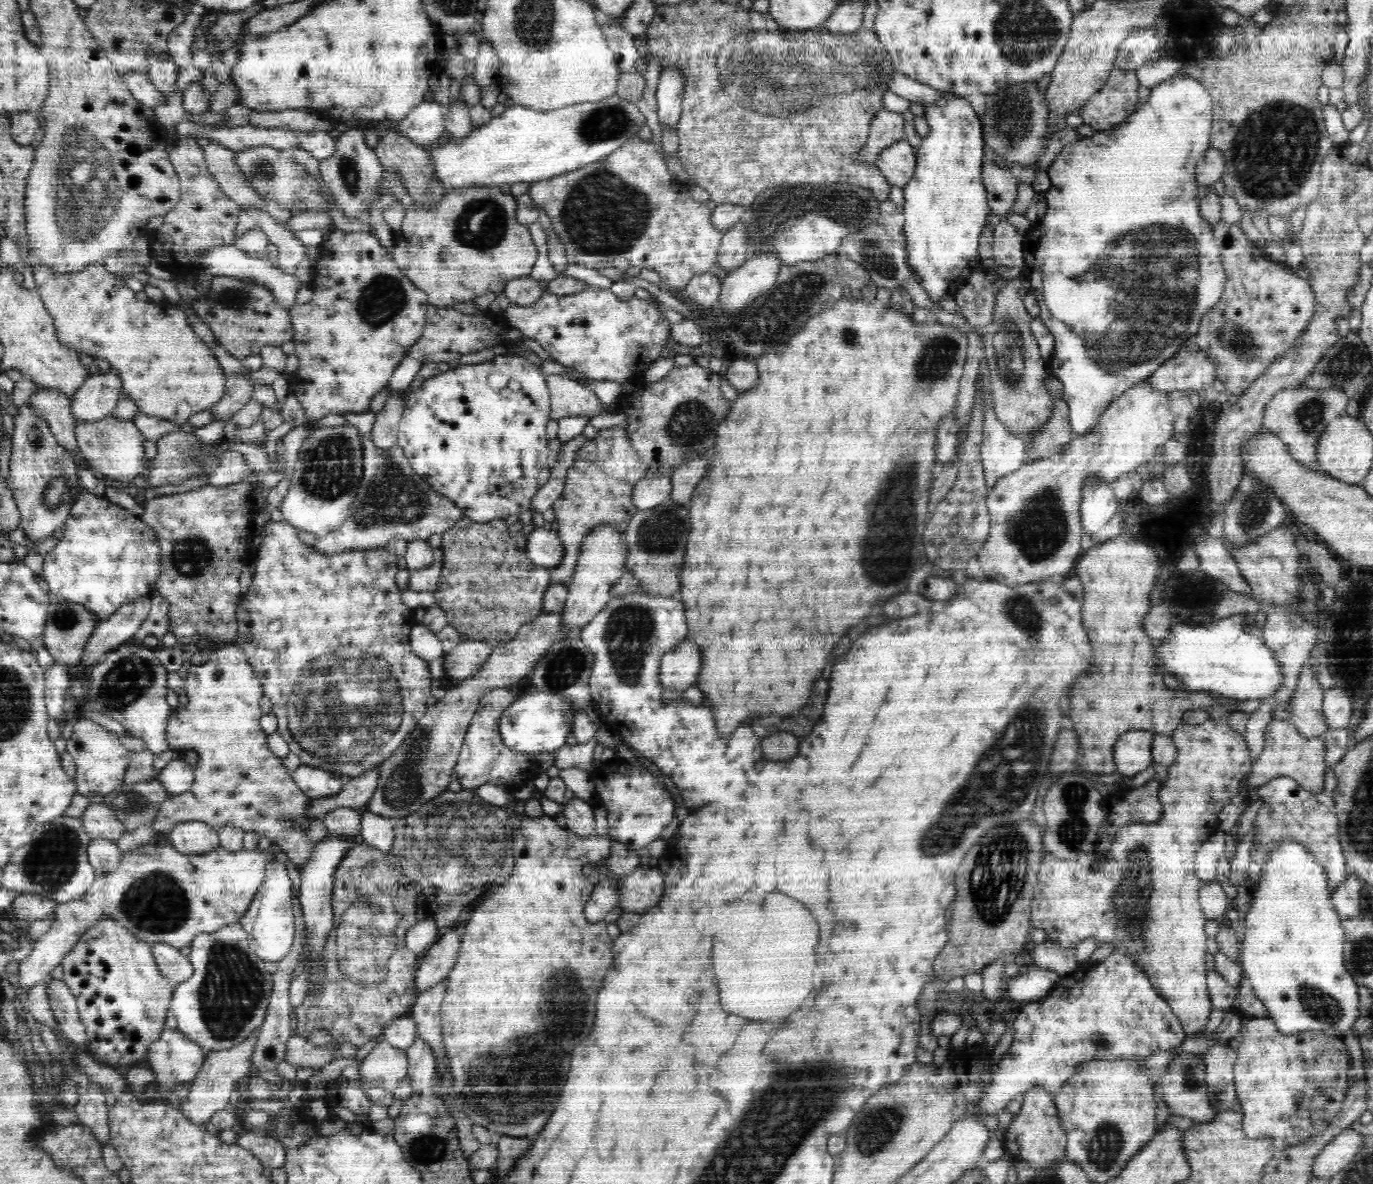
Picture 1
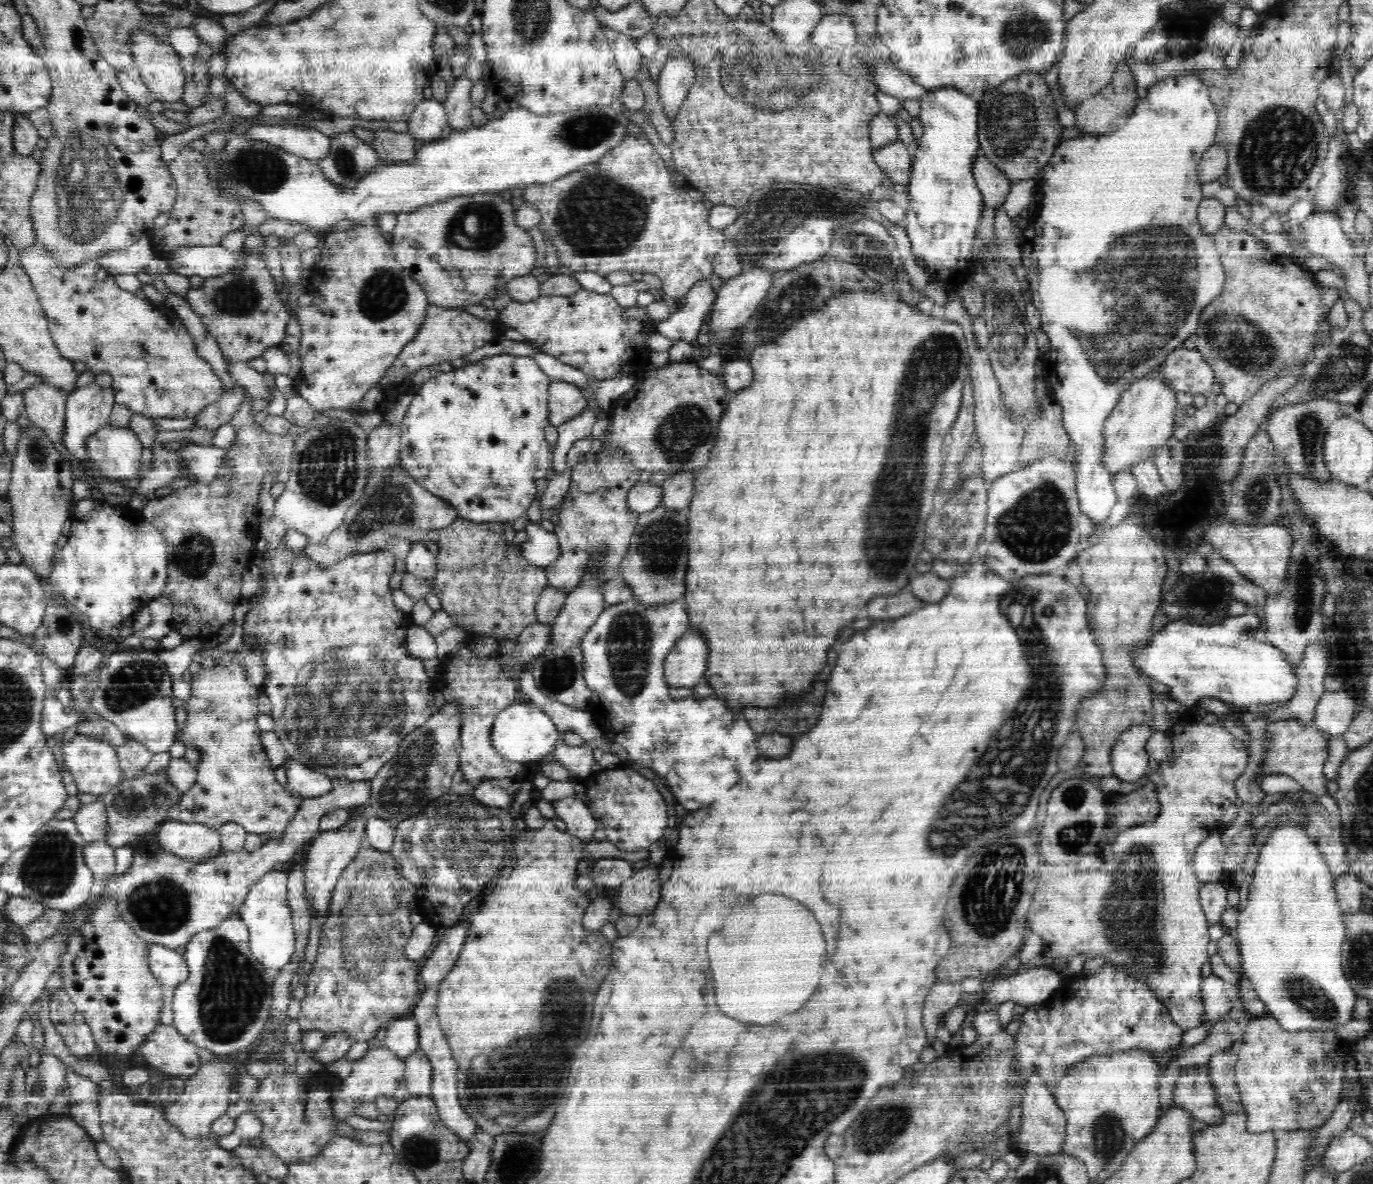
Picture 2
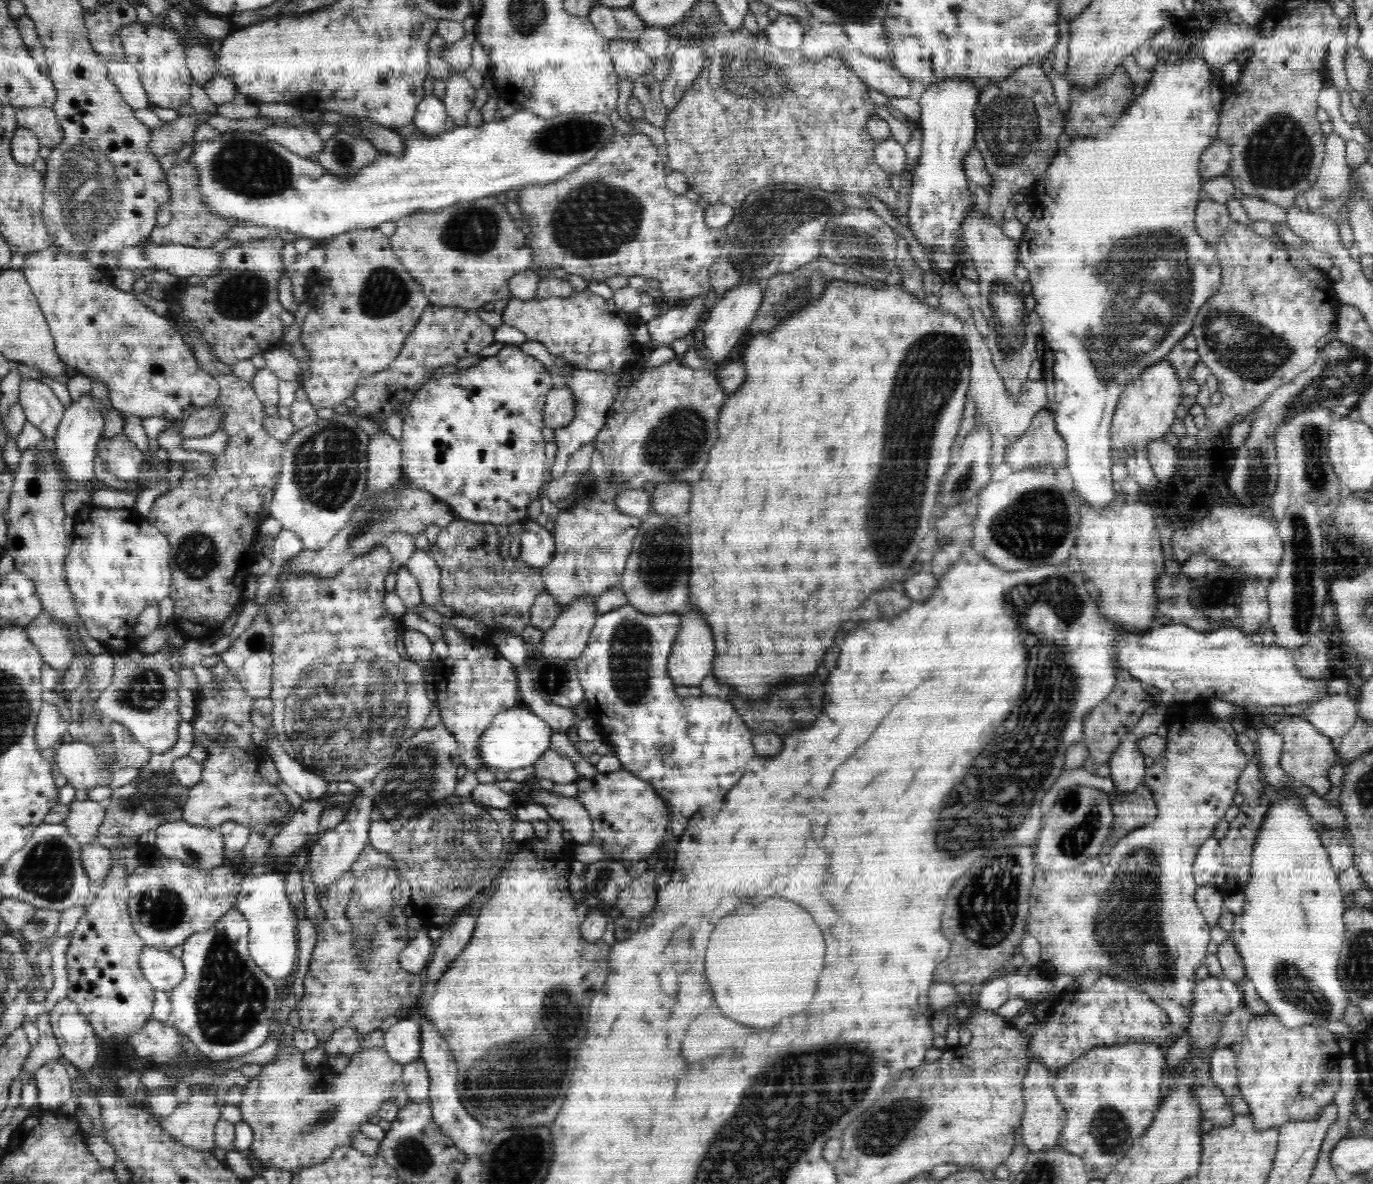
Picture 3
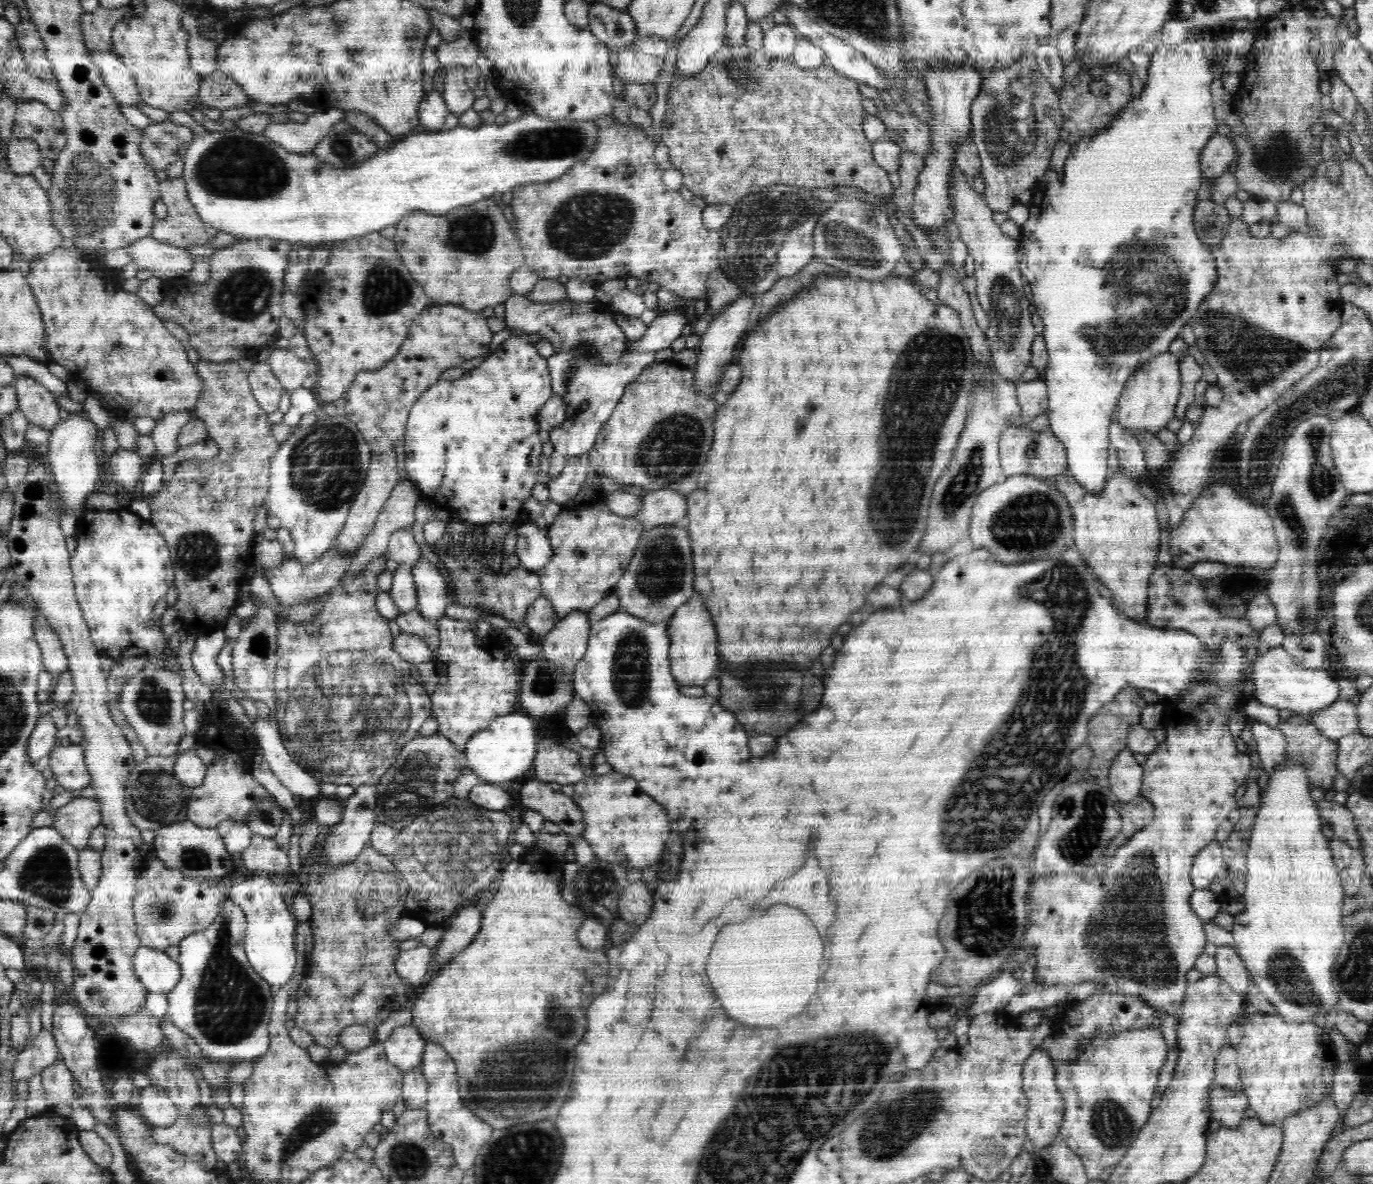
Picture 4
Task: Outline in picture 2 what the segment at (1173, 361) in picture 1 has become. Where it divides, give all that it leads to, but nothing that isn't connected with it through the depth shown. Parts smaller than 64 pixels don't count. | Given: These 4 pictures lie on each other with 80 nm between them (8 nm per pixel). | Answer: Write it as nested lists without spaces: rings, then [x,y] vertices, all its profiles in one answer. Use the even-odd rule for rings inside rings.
[[[1175,348],[1162,366],[1162,377],[1168,387],[1190,395],[1210,392],[1215,376],[1210,365],[1197,349]]]

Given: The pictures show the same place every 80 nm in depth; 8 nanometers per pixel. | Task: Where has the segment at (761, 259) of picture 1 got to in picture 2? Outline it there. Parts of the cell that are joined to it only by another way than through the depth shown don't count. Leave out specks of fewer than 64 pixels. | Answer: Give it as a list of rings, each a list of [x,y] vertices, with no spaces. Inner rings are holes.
[[[750,268],[743,271],[738,276],[730,278],[728,282],[724,282],[720,287],[715,303],[708,317],[710,323],[705,329],[711,333],[712,342],[716,342],[719,346],[728,344],[728,340],[732,338],[732,332],[736,332],[736,328],[744,325],[744,320],[748,320],[748,316],[752,316],[752,312],[756,312],[758,304],[766,296],[769,288],[773,283],[773,271],[765,268]]]

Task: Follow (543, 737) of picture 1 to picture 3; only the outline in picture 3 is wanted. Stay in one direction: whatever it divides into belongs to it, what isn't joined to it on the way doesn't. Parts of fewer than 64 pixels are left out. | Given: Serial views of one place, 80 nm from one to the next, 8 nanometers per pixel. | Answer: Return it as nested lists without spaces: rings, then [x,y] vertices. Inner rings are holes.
[[[523,704],[499,712],[493,719],[491,727],[479,736],[479,752],[482,759],[491,770],[500,772],[512,772],[518,768],[526,768],[533,765],[548,749],[551,748],[552,726],[535,715],[530,708]]]

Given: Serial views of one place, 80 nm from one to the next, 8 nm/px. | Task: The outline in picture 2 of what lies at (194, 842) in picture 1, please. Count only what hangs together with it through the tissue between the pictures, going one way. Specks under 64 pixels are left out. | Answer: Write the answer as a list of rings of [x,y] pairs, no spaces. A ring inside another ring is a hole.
[[[166,821],[156,830],[156,842],[168,852],[200,861],[222,851],[220,831],[204,824]]]

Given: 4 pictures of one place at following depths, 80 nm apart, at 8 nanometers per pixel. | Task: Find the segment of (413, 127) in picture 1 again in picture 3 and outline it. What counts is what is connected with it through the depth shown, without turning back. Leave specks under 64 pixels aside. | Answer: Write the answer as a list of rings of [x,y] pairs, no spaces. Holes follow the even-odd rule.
[[[432,94],[425,96],[418,104],[413,124],[416,125],[420,134],[433,137],[445,132],[447,117],[443,100]]]

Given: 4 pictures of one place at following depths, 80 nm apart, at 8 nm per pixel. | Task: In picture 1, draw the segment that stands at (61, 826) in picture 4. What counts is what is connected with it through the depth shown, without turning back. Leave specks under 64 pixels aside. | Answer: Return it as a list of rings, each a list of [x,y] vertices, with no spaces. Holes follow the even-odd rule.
[[[92,803],[81,814],[86,834],[94,839],[117,841],[124,834],[123,824],[104,803]]]

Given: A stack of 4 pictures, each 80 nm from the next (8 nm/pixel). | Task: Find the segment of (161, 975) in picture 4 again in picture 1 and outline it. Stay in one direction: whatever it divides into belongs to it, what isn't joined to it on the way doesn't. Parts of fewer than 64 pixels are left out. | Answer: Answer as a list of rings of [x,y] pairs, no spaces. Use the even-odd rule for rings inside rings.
[[[165,942],[153,943],[151,947],[156,966],[172,984],[180,984],[193,975],[192,963],[186,955],[180,953],[179,948]]]

